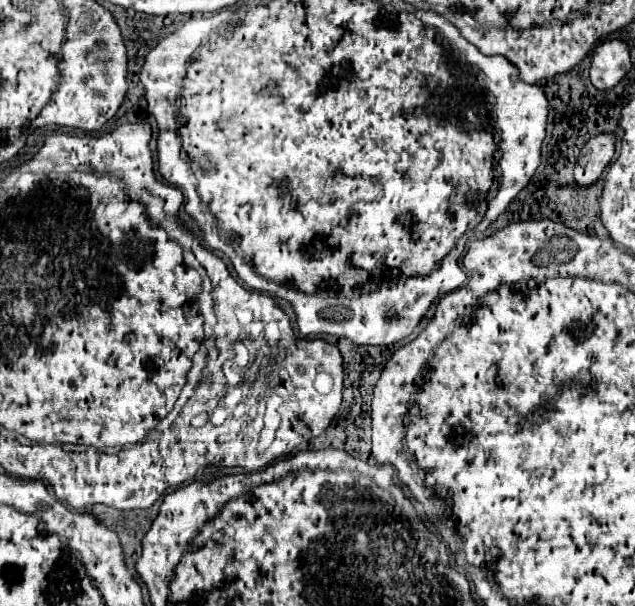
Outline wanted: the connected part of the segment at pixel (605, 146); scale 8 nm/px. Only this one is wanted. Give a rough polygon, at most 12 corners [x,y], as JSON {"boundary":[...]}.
{"boundary":[[615,135],[589,139],[575,165],[577,185],[597,183],[613,159]]}

